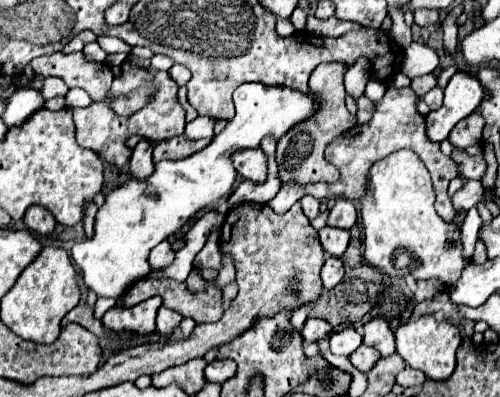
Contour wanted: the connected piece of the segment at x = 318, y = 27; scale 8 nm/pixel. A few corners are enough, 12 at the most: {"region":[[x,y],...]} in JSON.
{"region":[[307,18],[307,30],[317,36],[337,38],[343,32],[361,28],[337,18]]}

